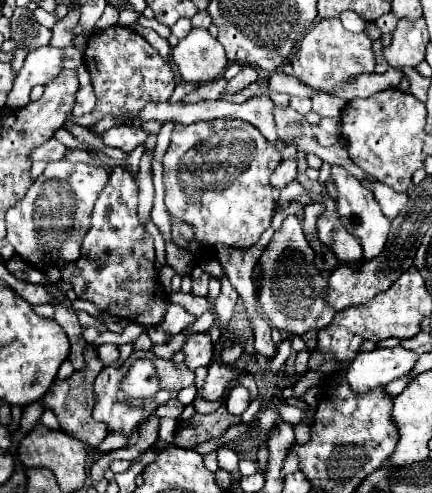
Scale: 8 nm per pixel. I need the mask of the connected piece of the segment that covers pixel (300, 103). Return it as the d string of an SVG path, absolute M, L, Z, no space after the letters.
M290 97L290 107L302 115L308 115L312 111L312 101L308 97Z

